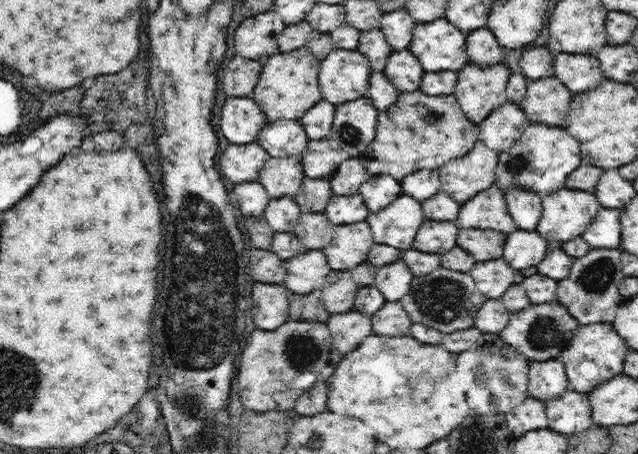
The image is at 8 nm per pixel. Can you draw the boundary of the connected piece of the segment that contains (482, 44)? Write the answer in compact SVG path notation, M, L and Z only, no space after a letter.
M486 27L474 29L466 36L466 51L468 62L486 69L501 61L502 46L496 36Z

